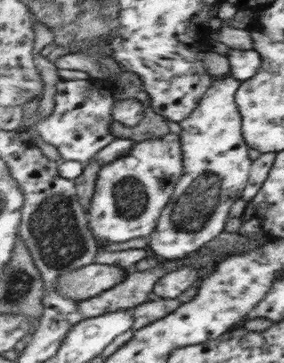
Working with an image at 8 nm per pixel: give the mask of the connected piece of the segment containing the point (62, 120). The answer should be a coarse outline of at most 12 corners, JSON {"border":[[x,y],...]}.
{"border":[[104,79],[61,81],[48,117],[25,119],[67,161],[87,165],[134,127],[137,99],[117,100]]}

